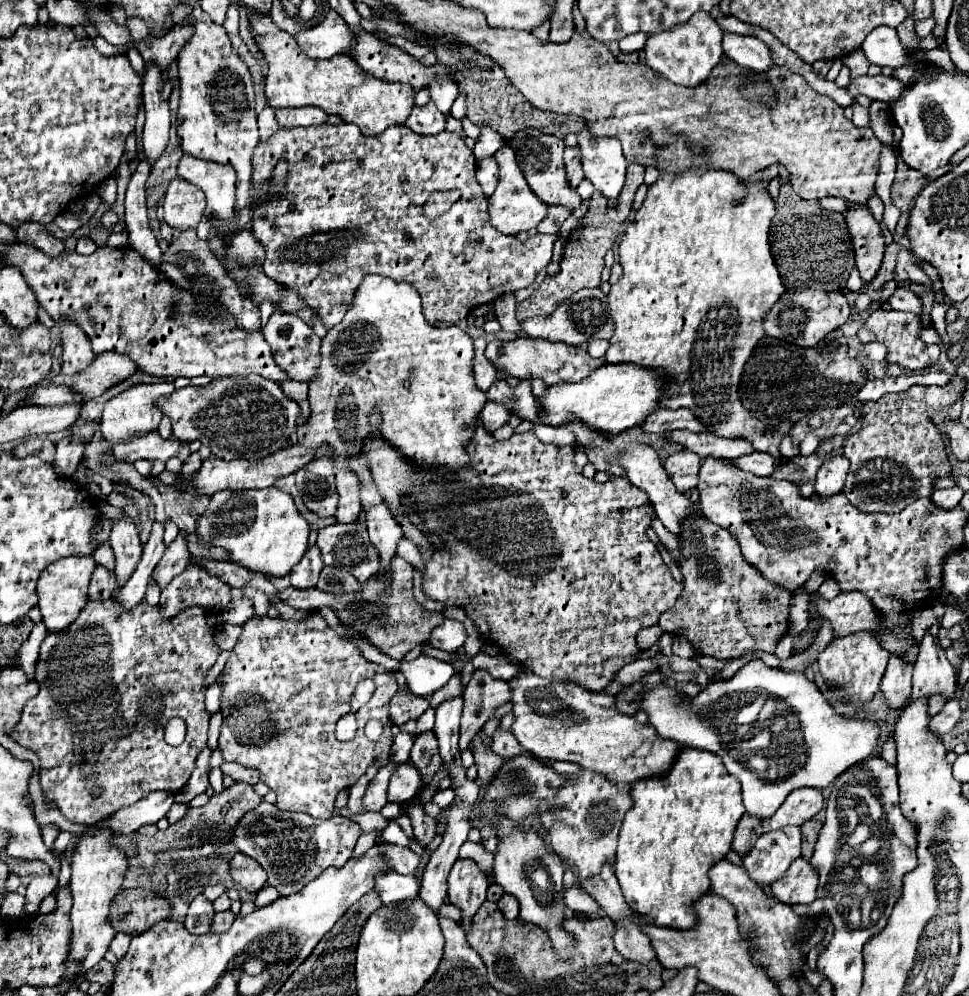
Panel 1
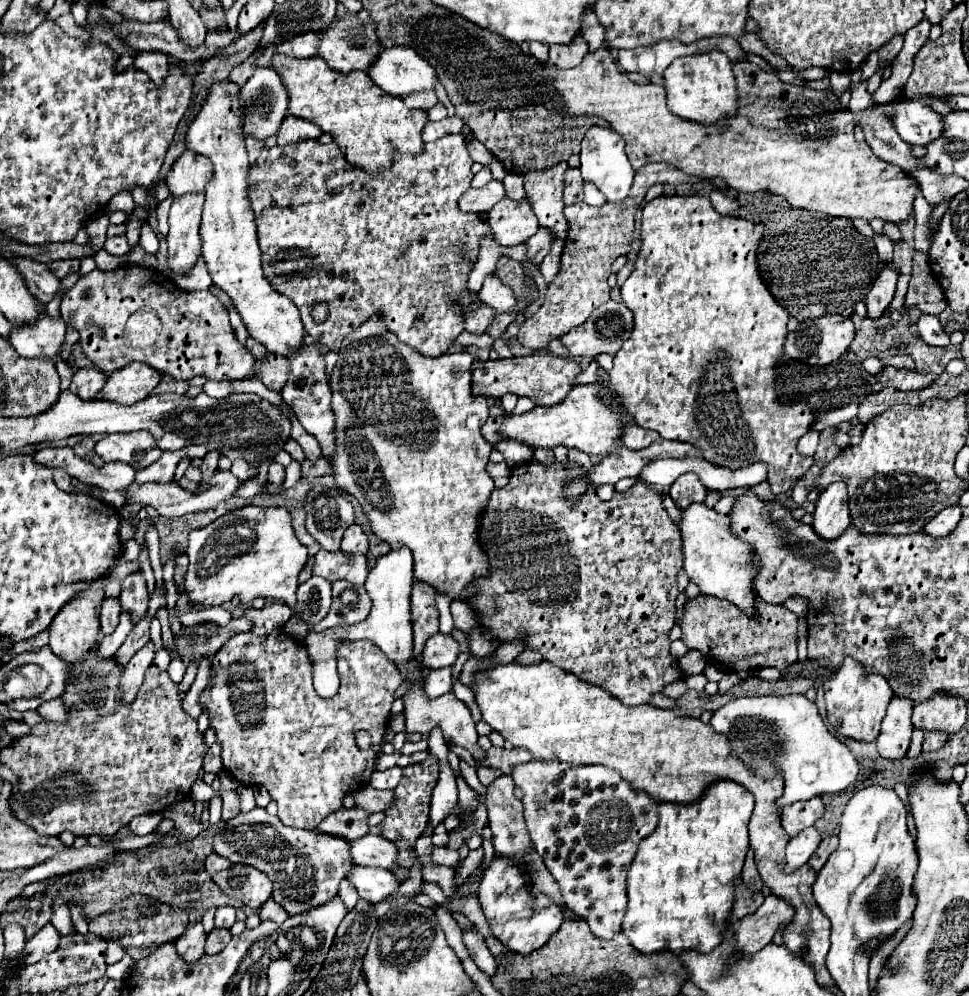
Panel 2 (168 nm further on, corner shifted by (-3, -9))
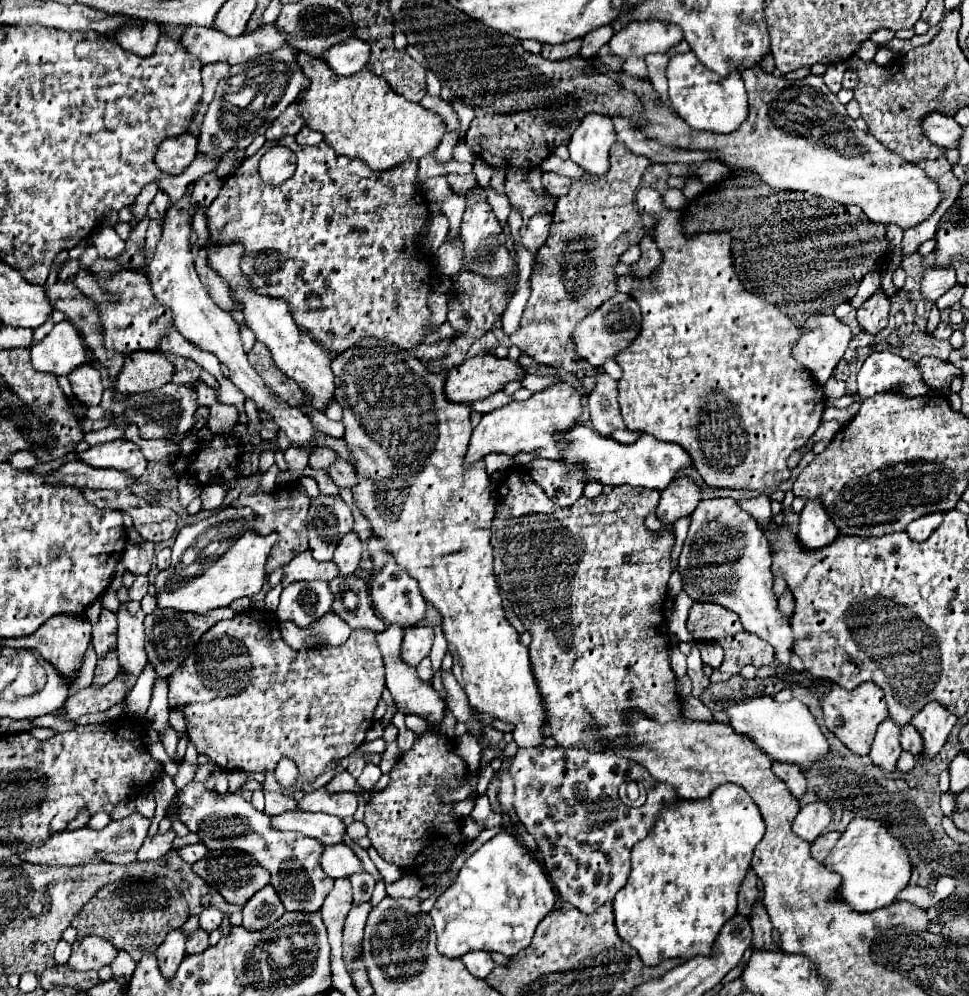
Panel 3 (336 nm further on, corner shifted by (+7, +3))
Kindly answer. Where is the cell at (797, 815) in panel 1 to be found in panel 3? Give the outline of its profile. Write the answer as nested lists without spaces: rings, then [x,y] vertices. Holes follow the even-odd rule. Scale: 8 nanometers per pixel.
[[[772,760],[772,772],[790,788],[794,798],[800,798],[802,794],[806,794],[806,778],[804,778],[802,770],[796,768],[794,764],[784,764],[784,762]]]

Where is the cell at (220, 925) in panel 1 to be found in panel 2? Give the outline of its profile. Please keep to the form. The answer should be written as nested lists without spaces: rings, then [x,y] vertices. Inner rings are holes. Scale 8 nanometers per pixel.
[[[214,928],[210,934],[208,934],[208,940],[206,940],[206,954],[218,954],[224,950],[224,946],[230,942],[232,934],[230,930],[226,928]]]

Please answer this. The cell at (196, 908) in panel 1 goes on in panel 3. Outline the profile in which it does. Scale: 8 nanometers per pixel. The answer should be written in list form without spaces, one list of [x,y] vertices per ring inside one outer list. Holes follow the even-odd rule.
[[[172,930],[162,942],[162,946],[156,950],[158,968],[166,976],[166,980],[172,980],[172,976],[176,976],[176,970],[184,958],[184,948],[186,936],[180,930]]]

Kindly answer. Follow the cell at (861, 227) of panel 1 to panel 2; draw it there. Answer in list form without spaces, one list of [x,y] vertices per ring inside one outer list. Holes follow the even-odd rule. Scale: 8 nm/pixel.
[[[882,262],[878,276],[866,296],[866,308],[868,308],[870,318],[878,318],[886,312],[896,290],[896,278],[898,278],[898,272],[894,270],[894,266]]]

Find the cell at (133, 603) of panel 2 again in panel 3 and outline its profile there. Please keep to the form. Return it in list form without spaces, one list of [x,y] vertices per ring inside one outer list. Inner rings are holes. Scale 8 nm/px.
[[[128,602],[118,610],[118,658],[120,668],[128,672],[128,692],[136,684],[136,676],[146,666],[146,650],[144,650],[144,612],[140,602]]]

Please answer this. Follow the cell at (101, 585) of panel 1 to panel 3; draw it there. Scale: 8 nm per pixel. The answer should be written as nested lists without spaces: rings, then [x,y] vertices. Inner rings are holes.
[[[102,608],[100,620],[92,630],[92,644],[94,644],[98,656],[106,656],[110,650],[116,648],[116,638],[118,638],[116,632],[118,632],[116,616],[110,610]]]

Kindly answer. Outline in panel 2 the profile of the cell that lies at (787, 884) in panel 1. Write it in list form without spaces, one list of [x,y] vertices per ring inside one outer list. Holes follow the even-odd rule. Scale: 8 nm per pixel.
[[[774,894],[766,896],[764,904],[754,914],[736,920],[736,948],[744,954],[758,952],[762,946],[772,942],[776,930],[780,930],[784,922],[788,924],[790,918],[794,918],[794,908],[786,900]]]

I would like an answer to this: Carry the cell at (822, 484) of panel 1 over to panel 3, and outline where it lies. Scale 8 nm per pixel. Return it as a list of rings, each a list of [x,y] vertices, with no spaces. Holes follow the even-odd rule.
[[[810,500],[802,514],[800,514],[800,526],[798,526],[798,542],[806,550],[820,550],[832,540],[836,540],[838,530],[828,518],[826,510],[822,508],[820,500]]]

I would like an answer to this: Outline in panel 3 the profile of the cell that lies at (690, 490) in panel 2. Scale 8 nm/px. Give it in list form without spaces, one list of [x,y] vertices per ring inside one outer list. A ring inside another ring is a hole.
[[[680,478],[670,482],[670,486],[660,494],[660,504],[656,516],[664,526],[672,526],[678,518],[690,516],[700,502],[700,488],[690,478]]]

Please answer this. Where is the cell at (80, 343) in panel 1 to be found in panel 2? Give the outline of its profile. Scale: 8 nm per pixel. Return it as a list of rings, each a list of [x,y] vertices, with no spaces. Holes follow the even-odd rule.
[[[80,368],[72,376],[70,392],[80,396],[82,400],[94,400],[94,396],[102,390],[102,384],[106,382],[106,374],[98,368]]]

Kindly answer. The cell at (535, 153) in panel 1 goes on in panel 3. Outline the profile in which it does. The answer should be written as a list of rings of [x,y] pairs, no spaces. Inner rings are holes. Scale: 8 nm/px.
[[[508,170],[506,172],[506,180],[504,180],[504,192],[510,200],[510,206],[522,212],[524,222],[528,218],[532,218],[538,212],[552,212],[556,200],[552,196],[538,196],[530,190],[528,186],[528,174],[526,172],[514,172]]]

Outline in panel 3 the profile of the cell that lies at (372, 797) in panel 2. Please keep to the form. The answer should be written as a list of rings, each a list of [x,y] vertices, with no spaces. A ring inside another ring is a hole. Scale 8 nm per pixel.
[[[326,788],[312,790],[298,800],[298,808],[304,812],[326,812],[338,818],[352,816],[356,812],[358,798],[352,792],[328,792]]]

